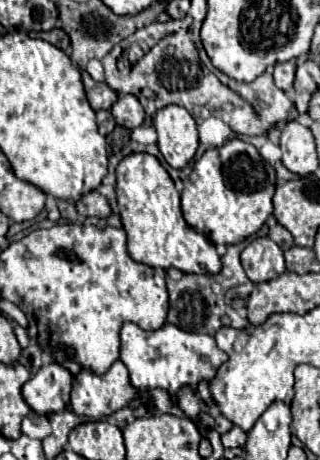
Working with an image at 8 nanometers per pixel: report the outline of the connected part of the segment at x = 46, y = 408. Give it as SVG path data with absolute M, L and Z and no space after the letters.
M51 363L41 367L25 385L23 399L27 405L39 413L49 415L57 411L65 411L69 407L73 375L59 363Z

